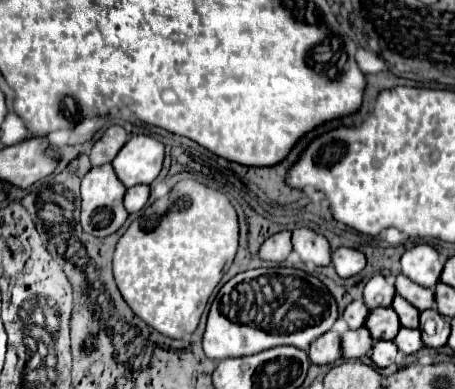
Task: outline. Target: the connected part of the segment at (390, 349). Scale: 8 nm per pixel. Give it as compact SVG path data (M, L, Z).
M387 340L375 342L371 360L373 360L379 368L387 368L389 364L393 364L393 362L395 362L395 356L397 356L397 346L395 346L395 342L387 342Z

